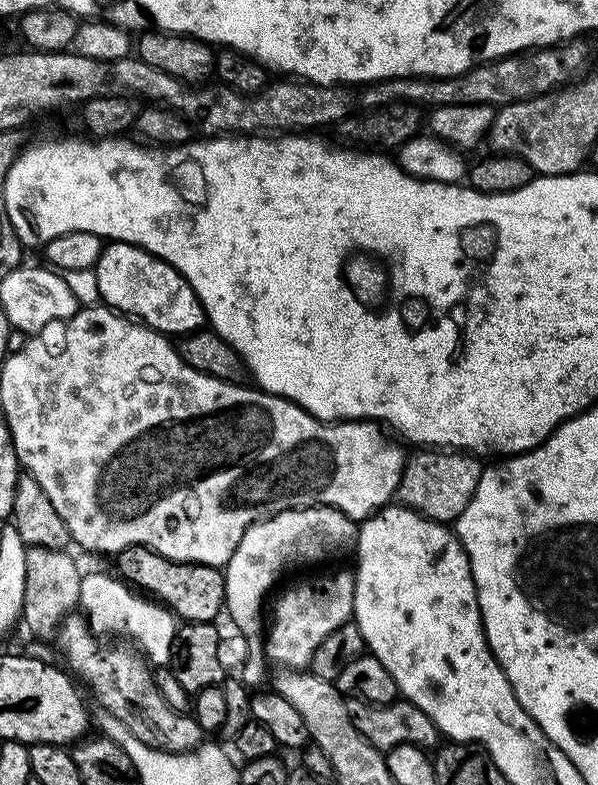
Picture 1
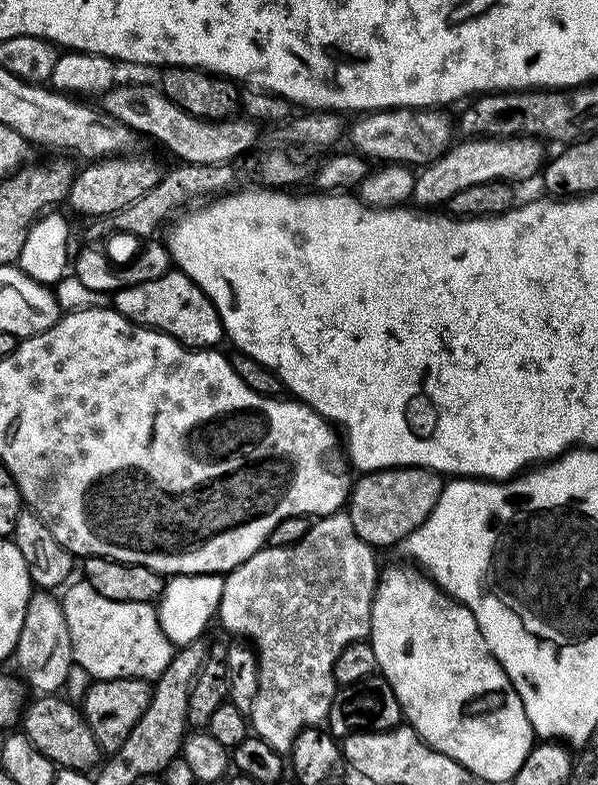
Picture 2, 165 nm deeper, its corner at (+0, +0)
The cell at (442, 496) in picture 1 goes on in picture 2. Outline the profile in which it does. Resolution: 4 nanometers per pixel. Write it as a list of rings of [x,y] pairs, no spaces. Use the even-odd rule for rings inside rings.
[[[389,470],[361,475],[355,481],[346,505],[346,515],[352,520],[356,536],[374,550],[407,541],[418,526],[422,526],[440,495],[441,481],[435,475],[420,470]]]

